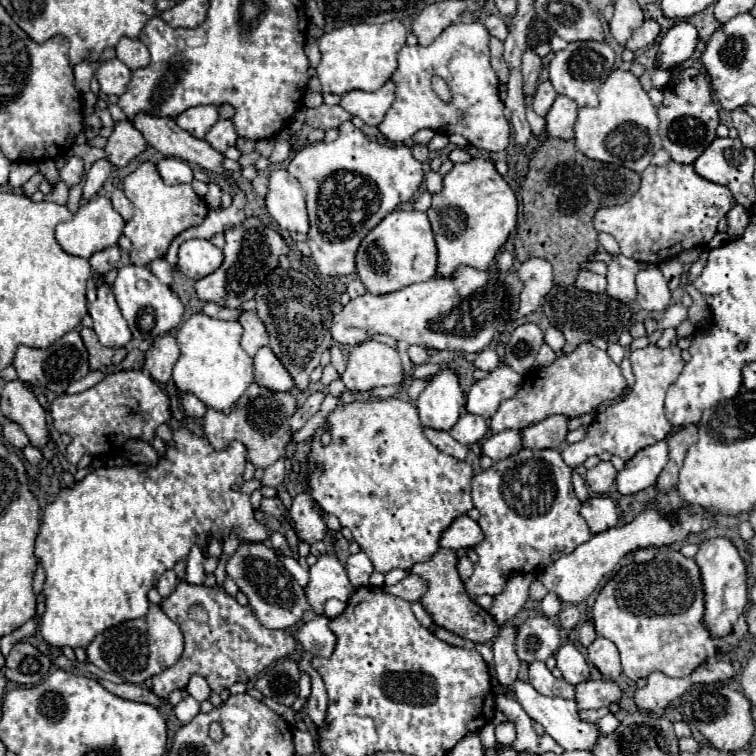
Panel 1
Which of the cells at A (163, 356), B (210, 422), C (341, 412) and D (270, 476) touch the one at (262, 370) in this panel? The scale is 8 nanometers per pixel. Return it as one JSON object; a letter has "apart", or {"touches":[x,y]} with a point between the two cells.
{"A":"apart","B":{"touches":[270,389]},"C":"apart","D":"apart"}

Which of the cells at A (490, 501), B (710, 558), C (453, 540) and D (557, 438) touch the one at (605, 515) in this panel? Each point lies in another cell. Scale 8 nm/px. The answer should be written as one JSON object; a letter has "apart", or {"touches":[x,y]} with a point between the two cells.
{"A":{"touches":[585,519]},"B":"apart","C":"apart","D":"apart"}

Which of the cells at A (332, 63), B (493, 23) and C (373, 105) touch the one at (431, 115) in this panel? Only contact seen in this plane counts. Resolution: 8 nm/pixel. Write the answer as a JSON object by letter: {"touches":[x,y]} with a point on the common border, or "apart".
{"A":{"touches":[396,62]},"B":{"touches":[486,28]},"C":{"touches":[391,102]}}

